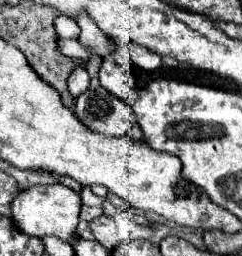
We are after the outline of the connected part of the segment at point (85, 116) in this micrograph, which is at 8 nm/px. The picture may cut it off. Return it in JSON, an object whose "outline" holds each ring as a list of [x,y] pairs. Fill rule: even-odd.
{"outline":[[[103,87],[81,93],[75,99],[75,115],[93,133],[107,137],[123,137],[135,125],[133,109]]]}

